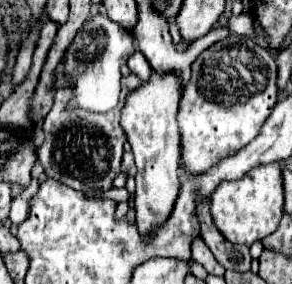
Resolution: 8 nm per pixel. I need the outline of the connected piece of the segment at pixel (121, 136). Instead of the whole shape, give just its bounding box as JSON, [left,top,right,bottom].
[38,74,142,192]

